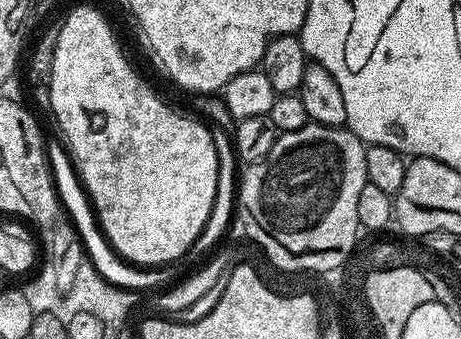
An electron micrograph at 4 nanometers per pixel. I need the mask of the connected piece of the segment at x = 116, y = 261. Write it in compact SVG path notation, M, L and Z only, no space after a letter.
M56 138L47 140L47 159L50 161L51 171L54 175L55 190L58 192L59 202L63 210L68 211L69 220L77 229L82 239L83 248L87 258L92 263L98 275L105 279L108 284L125 290L135 290L135 285L140 283L146 285L150 279L148 276L142 276L141 268L128 264L120 258L110 246L109 240L99 227L95 212L93 211L89 196L81 184L80 177L71 161L69 152L65 149L63 142Z

